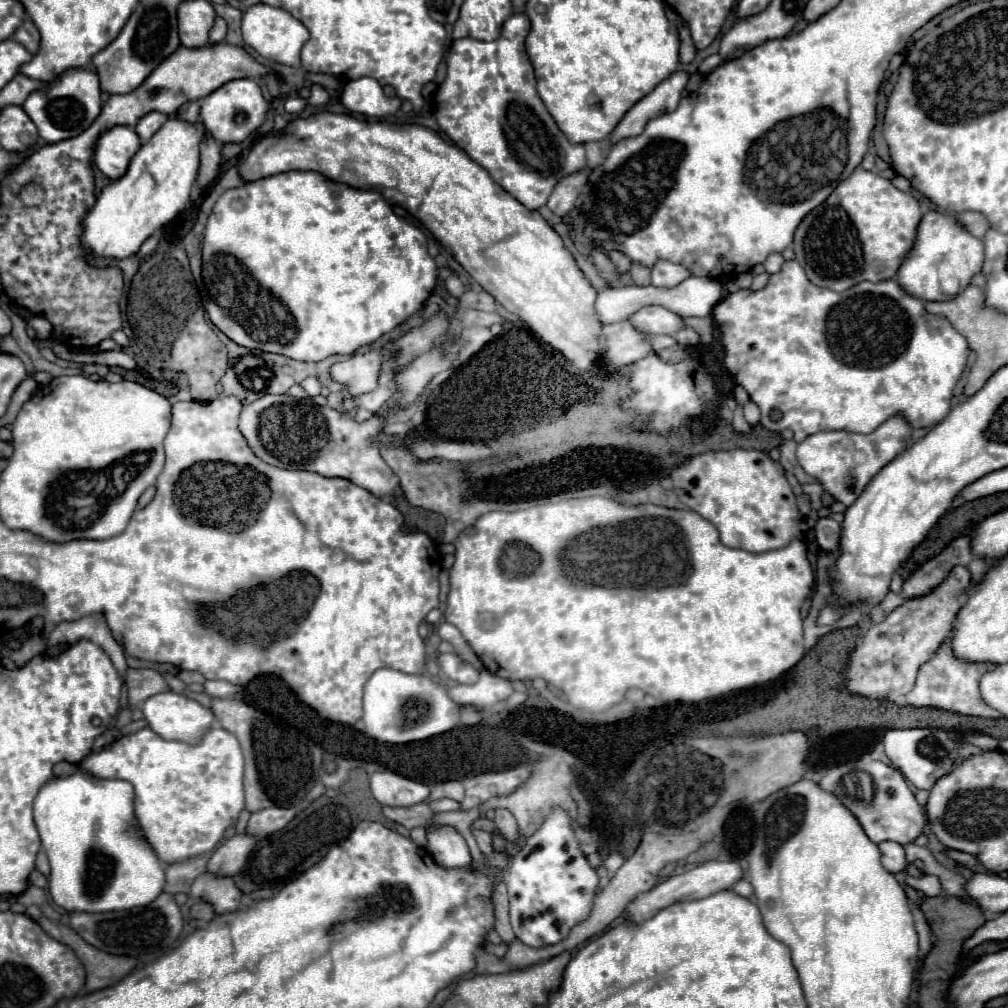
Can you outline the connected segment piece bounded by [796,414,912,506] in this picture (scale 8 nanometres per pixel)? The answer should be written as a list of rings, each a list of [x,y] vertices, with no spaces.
[[[896,414],[882,426],[878,426],[872,434],[854,434],[846,430],[812,434],[798,444],[796,458],[804,468],[804,472],[814,476],[830,496],[834,496],[844,506],[850,506],[856,500],[856,496],[862,494],[862,490],[868,486],[874,474],[884,464],[894,460],[902,450],[906,450],[910,442],[912,442],[912,426],[908,424],[906,418]]]

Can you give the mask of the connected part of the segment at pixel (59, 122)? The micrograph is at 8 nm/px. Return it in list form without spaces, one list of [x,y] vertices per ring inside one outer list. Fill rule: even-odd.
[[[72,68],[66,70],[50,88],[36,90],[32,92],[26,102],[22,104],[30,120],[38,128],[38,136],[48,142],[62,142],[68,138],[74,138],[82,134],[100,114],[100,86],[98,86],[98,76],[92,70],[82,70],[82,68]]]

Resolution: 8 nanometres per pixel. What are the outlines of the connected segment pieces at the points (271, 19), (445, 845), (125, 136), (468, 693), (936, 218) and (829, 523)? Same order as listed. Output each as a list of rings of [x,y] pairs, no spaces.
[[[254,4],[244,12],[242,38],[250,48],[254,48],[266,60],[286,64],[286,66],[300,66],[300,50],[310,38],[310,32],[306,30],[306,26],[302,26],[302,22],[298,22],[286,10],[266,6],[266,4]]]
[[[442,826],[430,832],[426,850],[444,868],[468,868],[472,864],[468,844],[452,826]]]
[[[114,126],[100,134],[94,144],[94,164],[110,180],[120,178],[130,164],[130,158],[140,148],[140,138],[130,126]]]
[[[488,670],[480,672],[480,680],[474,686],[450,686],[448,688],[448,694],[450,694],[450,698],[454,698],[454,702],[458,702],[460,706],[470,704],[480,710],[490,708],[490,706],[510,698],[512,692],[514,692],[514,688],[508,680],[502,680]]]
[[[942,210],[924,214],[918,226],[918,238],[906,260],[902,262],[896,280],[904,290],[920,300],[946,300],[958,296],[982,270],[984,246],[980,238],[974,238],[968,230],[962,230],[954,216]]]
[[[820,518],[816,522],[816,540],[822,550],[836,552],[838,550],[838,536],[840,536],[840,524],[832,518]]]

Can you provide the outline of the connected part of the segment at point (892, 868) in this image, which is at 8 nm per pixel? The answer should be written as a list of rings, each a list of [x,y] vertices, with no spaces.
[[[882,842],[878,844],[880,852],[882,852],[882,864],[890,874],[898,874],[906,868],[906,856],[904,856],[904,848],[896,842]]]

